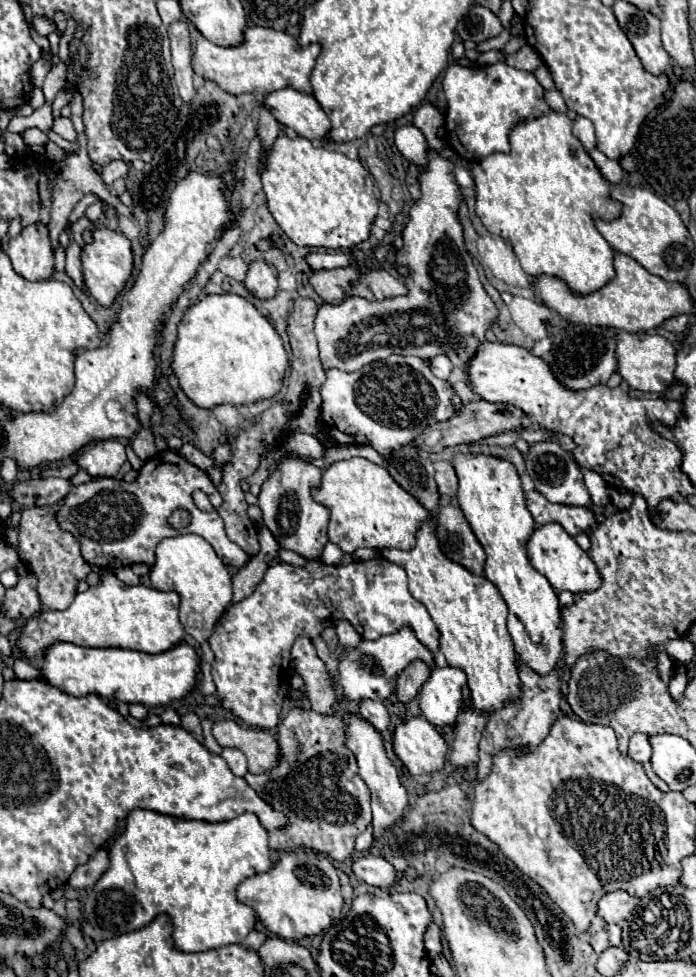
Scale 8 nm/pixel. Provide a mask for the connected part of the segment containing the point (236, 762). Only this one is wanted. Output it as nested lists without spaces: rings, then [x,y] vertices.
[[[224,748],[220,756],[228,762],[230,770],[232,770],[236,776],[244,776],[244,774],[248,772],[248,760],[246,760],[246,756],[244,756],[238,748]]]

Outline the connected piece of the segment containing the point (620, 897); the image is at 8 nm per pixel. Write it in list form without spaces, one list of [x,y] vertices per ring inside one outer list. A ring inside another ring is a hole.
[[[610,892],[604,894],[598,902],[598,916],[606,924],[620,924],[624,922],[632,910],[638,906],[638,898],[630,896],[628,892]]]

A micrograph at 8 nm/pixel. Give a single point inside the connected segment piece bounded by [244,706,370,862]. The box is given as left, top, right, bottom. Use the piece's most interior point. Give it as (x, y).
(315, 785)

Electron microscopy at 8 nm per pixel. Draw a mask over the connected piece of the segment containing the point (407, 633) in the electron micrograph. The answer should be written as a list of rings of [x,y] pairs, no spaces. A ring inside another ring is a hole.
[[[406,626],[402,630],[398,630],[396,634],[382,636],[378,640],[360,640],[358,648],[350,648],[350,652],[344,650],[344,654],[338,660],[336,674],[330,672],[332,686],[338,692],[338,702],[344,704],[344,702],[360,702],[364,698],[370,698],[370,700],[390,698],[400,672],[416,658],[430,662],[434,656],[426,646],[422,646],[418,642],[414,632]],[[364,658],[368,658],[368,664],[364,664]]]

